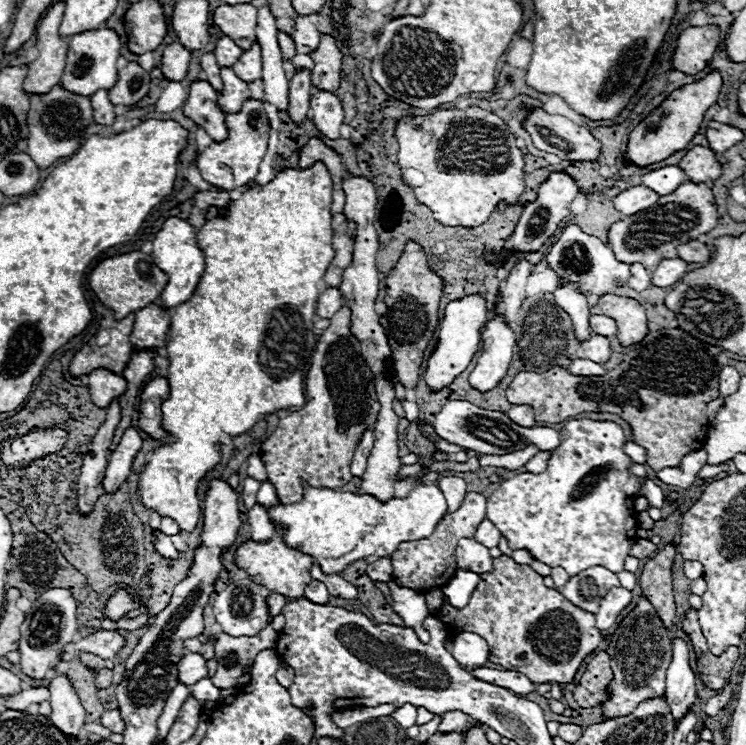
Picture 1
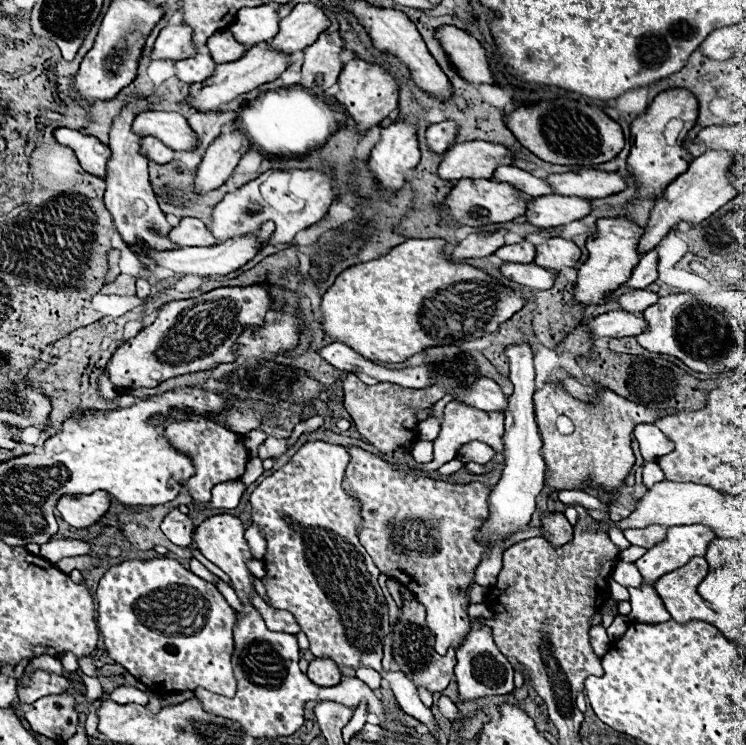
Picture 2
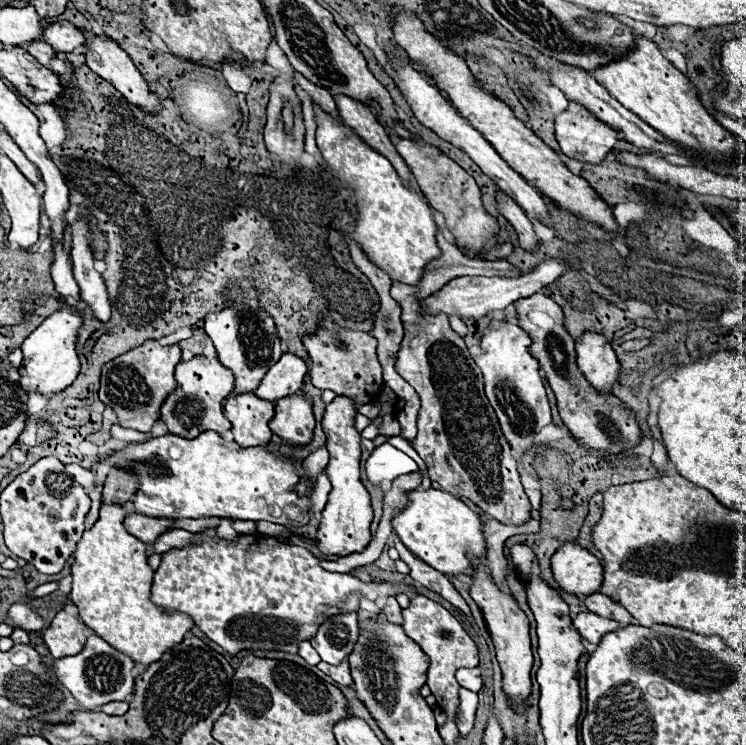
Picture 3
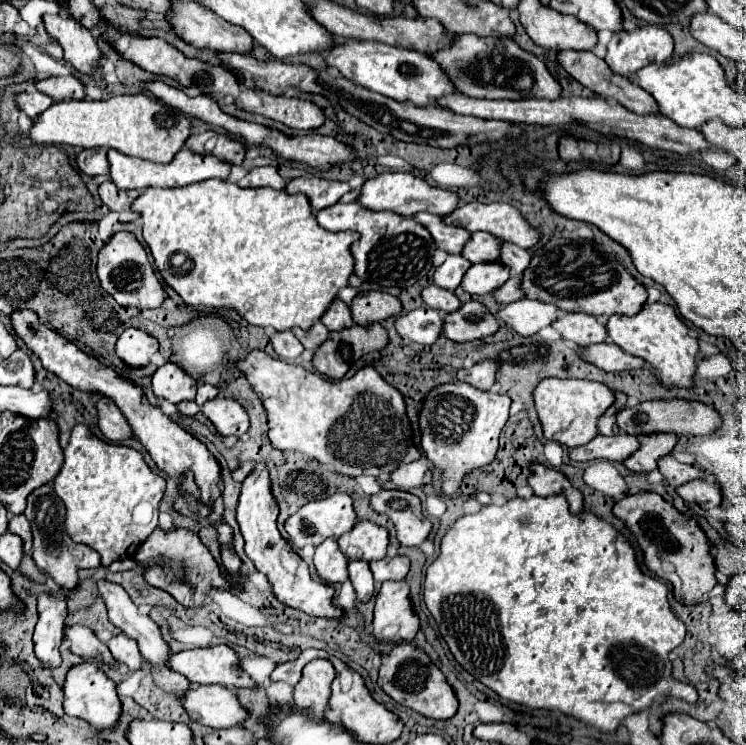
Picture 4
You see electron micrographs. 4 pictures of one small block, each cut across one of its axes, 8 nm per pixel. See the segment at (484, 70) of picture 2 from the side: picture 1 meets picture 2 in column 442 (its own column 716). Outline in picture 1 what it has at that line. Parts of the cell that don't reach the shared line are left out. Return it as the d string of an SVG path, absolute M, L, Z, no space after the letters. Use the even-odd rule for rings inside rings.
M692 26L678 38L678 48L674 54L674 68L684 74L698 74L704 70L716 48L720 46L720 28Z

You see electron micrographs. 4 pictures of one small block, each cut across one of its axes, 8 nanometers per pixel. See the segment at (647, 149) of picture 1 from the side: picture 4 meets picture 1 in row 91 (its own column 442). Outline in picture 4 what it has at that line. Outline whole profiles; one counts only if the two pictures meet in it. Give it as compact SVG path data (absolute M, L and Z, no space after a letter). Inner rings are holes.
M398 644L392 648L390 654L382 656L378 684L392 700L432 720L448 720L458 710L456 696L448 686L444 674L430 662L424 652L420 652L412 644Z

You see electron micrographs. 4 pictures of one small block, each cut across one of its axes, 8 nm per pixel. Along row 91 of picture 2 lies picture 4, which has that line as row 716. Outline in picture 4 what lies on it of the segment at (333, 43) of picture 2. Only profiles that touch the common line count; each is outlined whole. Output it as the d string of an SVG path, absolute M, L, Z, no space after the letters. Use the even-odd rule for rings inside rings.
M312 660L306 664L304 672L302 672L302 680L296 684L294 688L294 702L298 706L298 710L306 710L314 720L326 720L324 712L328 708L328 698L330 698L330 684L334 680L336 672L334 666L328 660Z

